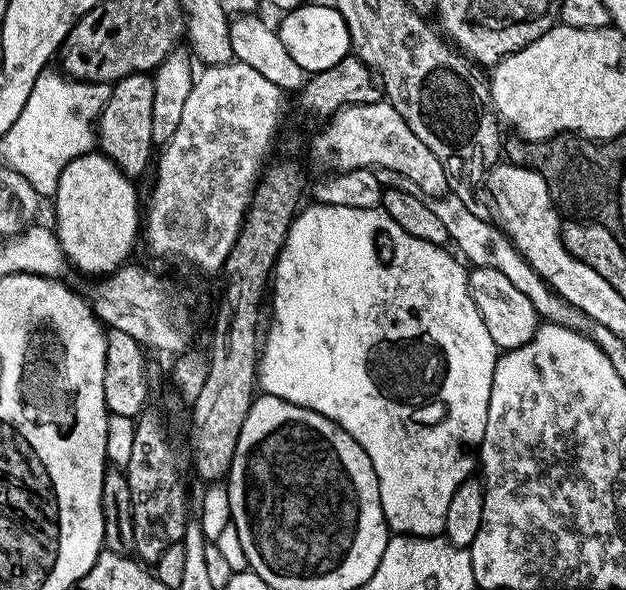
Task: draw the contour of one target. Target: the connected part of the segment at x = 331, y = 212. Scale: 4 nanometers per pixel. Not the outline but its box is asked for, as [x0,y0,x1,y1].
[257,202,499,536]

